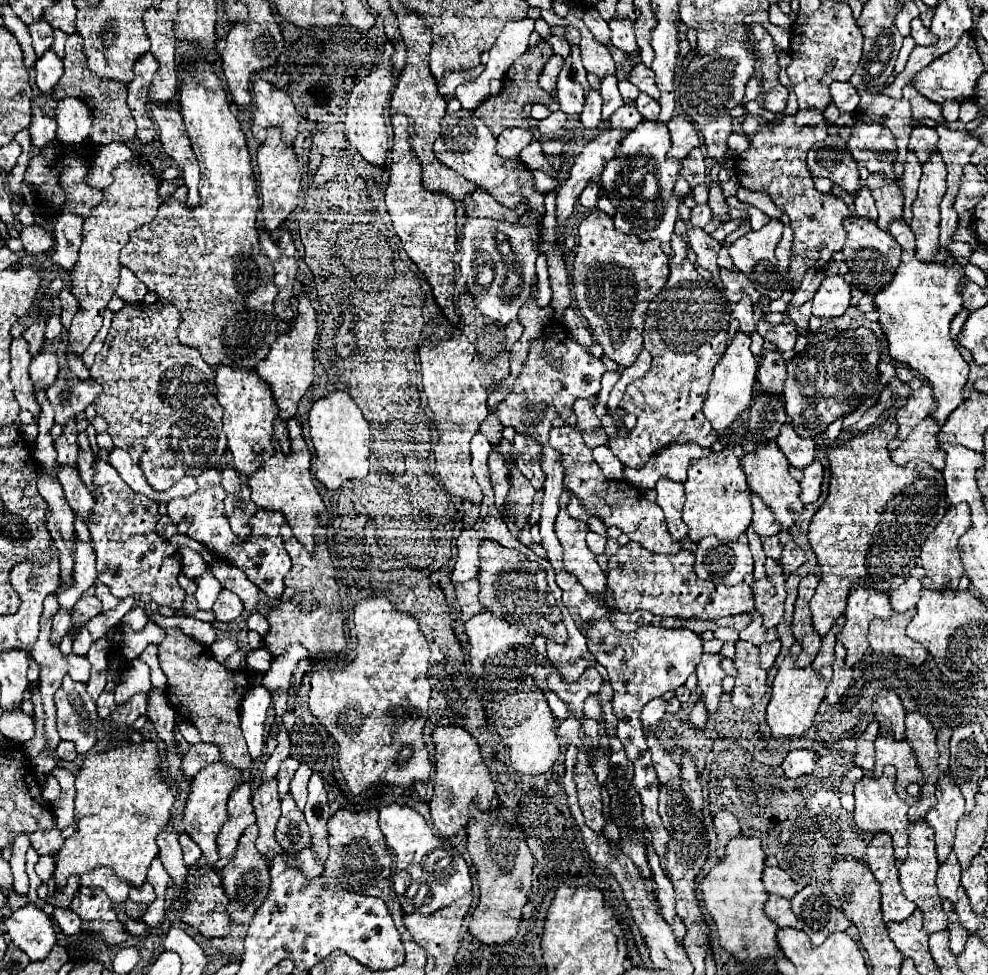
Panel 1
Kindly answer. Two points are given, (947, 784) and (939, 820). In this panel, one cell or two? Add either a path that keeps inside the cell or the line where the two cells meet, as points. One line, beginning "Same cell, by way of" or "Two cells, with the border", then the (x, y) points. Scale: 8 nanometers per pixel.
Same cell, by way of (940, 820)

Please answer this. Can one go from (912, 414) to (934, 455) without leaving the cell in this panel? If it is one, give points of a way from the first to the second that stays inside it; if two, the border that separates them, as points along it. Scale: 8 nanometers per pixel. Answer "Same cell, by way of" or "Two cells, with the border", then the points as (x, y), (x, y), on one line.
Two cells, with the border (902, 442), (910, 435), (910, 432), (912, 432), (912, 430), (918, 424), (920, 424), (920, 422), (925, 421), (925, 419), (930, 416)

